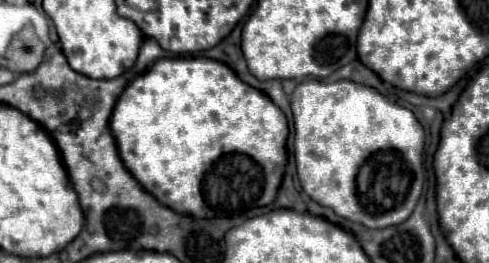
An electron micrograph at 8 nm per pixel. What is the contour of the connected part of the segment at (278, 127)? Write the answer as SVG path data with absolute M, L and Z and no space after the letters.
M187 56L187 58L159 58L155 60L155 64L143 72L141 76L137 76L119 96L113 116L111 116L111 132L115 136L117 148L119 148L119 156L125 164L125 168L139 180L139 184L143 184L143 188L147 192L151 192L161 204L169 206L171 210L177 212L185 212L191 216L199 216L199 218L217 218L217 216L237 216L243 212L249 212L253 208L261 208L267 206L275 200L277 190L281 186L283 180L283 172L285 172L285 164L287 164L287 152L285 152L285 144L287 144L287 136L289 136L289 126L287 126L287 118L285 114L273 104L273 100L259 92L257 88L241 82L237 78L237 74L223 62L219 60L211 60L205 56Z

